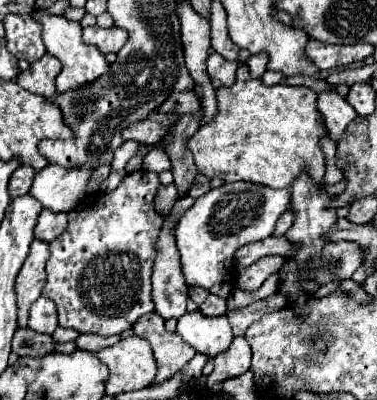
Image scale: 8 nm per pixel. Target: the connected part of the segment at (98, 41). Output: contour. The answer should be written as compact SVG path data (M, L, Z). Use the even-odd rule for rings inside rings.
M93 25L93 27L83 27L83 41L95 45L103 55L107 55L107 53L117 53L125 45L127 33L121 27L103 29L99 25Z

